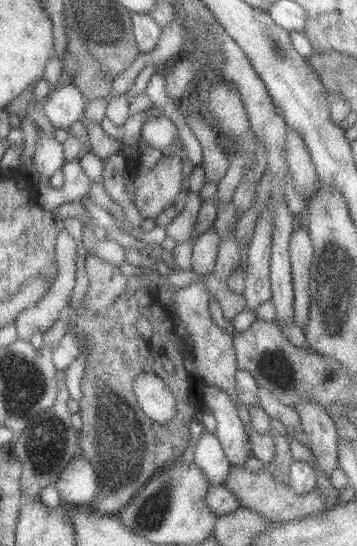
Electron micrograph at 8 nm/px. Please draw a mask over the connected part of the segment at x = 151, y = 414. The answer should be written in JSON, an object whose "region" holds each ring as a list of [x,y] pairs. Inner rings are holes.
{"region":[[[139,372],[131,383],[131,389],[139,410],[149,421],[163,425],[175,417],[175,397],[155,373]]]}

